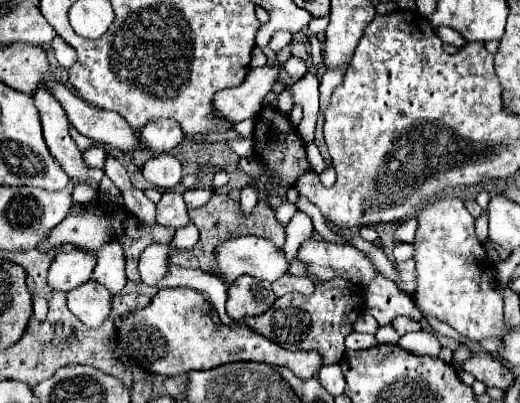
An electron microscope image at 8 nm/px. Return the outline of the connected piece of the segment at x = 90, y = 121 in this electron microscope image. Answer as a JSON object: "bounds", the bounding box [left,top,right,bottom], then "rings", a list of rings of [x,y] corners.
{"bounds":[47,82,141,152],"rings":[[[49,82],[47,88],[53,94],[53,98],[59,100],[59,104],[63,106],[63,110],[65,110],[71,126],[75,126],[83,136],[95,140],[97,144],[109,144],[109,146],[113,146],[113,148],[117,148],[121,152],[133,152],[133,150],[139,150],[141,148],[139,132],[135,132],[117,112],[107,112],[107,110],[101,110],[101,108],[95,108],[95,106],[83,102],[79,96],[75,96],[61,82]]]}

